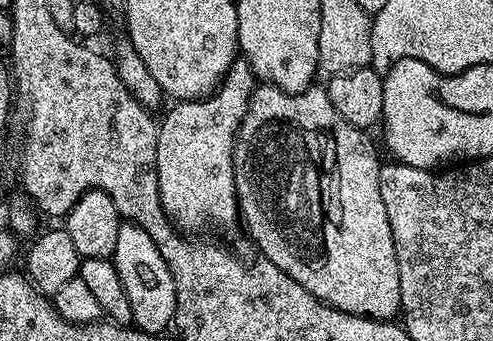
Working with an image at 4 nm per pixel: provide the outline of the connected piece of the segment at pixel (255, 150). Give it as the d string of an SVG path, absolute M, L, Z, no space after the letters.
M261 83L253 88L252 97L248 103L248 109L244 115L244 121L236 132L236 149L234 158L234 178L236 179L236 202L238 216L248 227L254 243L260 247L259 255L263 259L274 262L278 270L282 270L294 282L298 282L310 294L317 296L332 308L348 312L352 316L369 316L371 320L395 321L401 315L400 303L402 302L402 290L398 278L398 258L394 250L394 238L390 230L390 218L386 218L386 202L382 202L382 190L380 189L381 157L376 157L376 148L367 131L363 128L355 128L338 110L334 110L334 102L330 102L328 89L324 86L313 86L304 92L284 92L273 84Z

